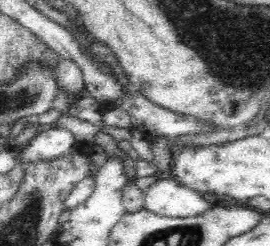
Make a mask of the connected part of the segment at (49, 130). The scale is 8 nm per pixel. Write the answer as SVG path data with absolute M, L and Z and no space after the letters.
M54 125L43 127L22 150L18 162L25 165L38 160L59 158L67 154L75 142L75 136L67 129Z

